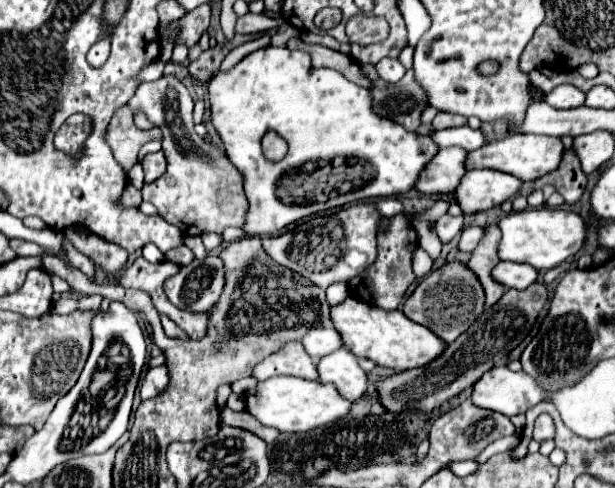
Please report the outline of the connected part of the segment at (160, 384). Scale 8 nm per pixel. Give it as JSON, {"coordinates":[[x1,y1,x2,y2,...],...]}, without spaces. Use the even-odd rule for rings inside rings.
{"coordinates":[[158,366,158,368,150,368,142,380,142,386,140,386,140,396,142,400,148,400,148,398,154,398,158,394,162,394,168,386,168,370,166,366]]}

